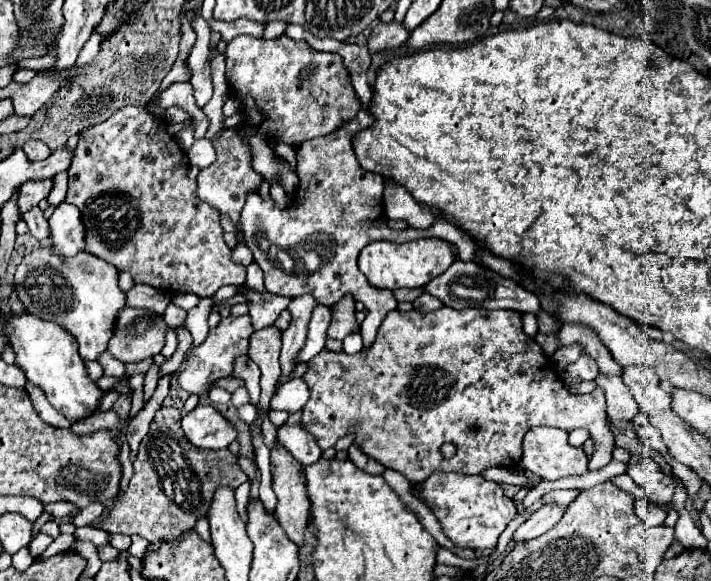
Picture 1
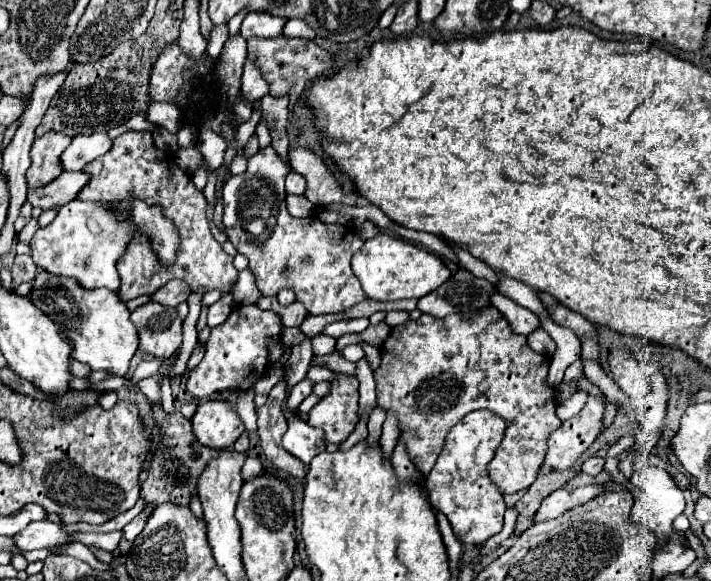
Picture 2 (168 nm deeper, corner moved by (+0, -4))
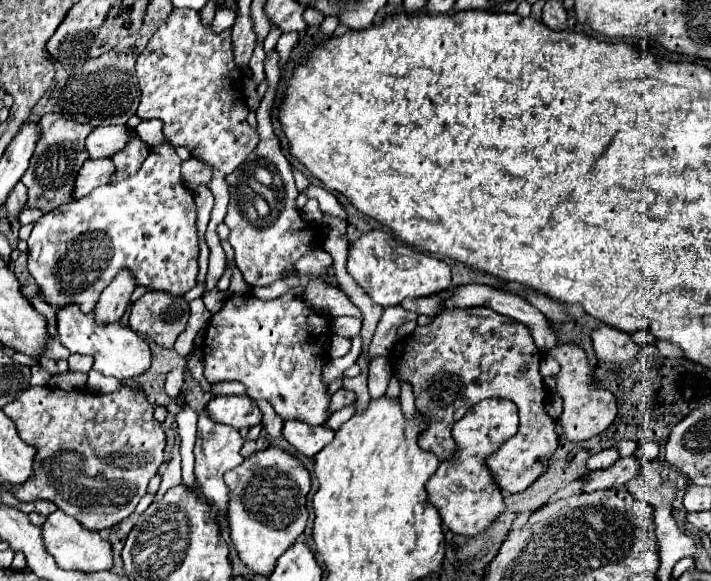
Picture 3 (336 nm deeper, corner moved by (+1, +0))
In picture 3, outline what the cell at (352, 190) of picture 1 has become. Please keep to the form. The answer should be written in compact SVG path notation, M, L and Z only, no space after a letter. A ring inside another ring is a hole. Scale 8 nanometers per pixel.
M272 50L264 62L268 92L264 94L260 108L256 110L256 120L258 120L256 130L260 134L260 142L248 154L248 158L228 176L230 204L224 216L224 224L230 228L228 242L234 248L236 266L250 286L270 286L274 280L282 278L284 270L294 272L294 262L302 258L306 252L310 252L312 248L317 248L316 230L302 220L300 210L296 208L296 196L300 192L294 186L292 168L286 156L282 154L280 142L270 122L270 108L274 104L274 92L280 80L278 62L280 56L276 50ZM274 176L280 178L282 190L262 190L264 186L266 188L274 186Z

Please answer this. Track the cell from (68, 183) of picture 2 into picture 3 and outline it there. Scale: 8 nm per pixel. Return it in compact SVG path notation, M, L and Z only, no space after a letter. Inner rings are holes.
M110 158L100 160L88 160L84 162L78 178L76 178L76 198L90 194L94 188L108 184L108 180L114 176L116 166Z

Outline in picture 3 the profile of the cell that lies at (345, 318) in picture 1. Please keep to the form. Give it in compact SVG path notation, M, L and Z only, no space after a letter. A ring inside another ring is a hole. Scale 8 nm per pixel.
M376 358L372 364L370 364L370 376L368 376L368 388L370 388L370 396L372 398L378 398L386 392L386 386L388 386L388 380L392 376L392 368L390 368L390 362L388 358Z

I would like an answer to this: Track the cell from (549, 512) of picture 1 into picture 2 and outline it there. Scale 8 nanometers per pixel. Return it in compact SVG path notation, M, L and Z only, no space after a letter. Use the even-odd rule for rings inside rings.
M589 484L589 486L583 486L583 488L571 490L571 492L569 490L555 490L551 496L547 496L541 502L541 506L539 506L539 510L533 518L533 524L545 522L545 520L555 520L555 518L563 516L565 512L569 512L571 508L589 502L597 494L601 494L601 488L597 484Z

